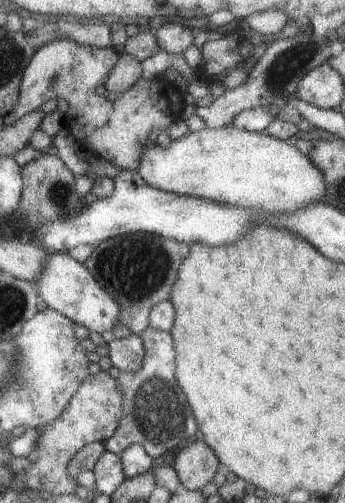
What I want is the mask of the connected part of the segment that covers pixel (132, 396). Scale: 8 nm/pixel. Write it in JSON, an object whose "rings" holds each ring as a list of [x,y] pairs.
{"rings":[[[147,326],[139,337],[144,349],[140,367],[136,371],[111,371],[116,389],[122,393],[122,415],[112,435],[102,444],[105,451],[118,455],[130,445],[140,445],[148,457],[158,462],[198,436],[196,421],[172,377],[174,351],[170,335]]]}

